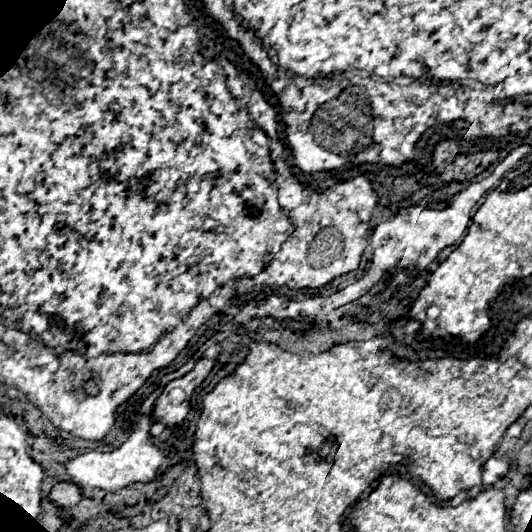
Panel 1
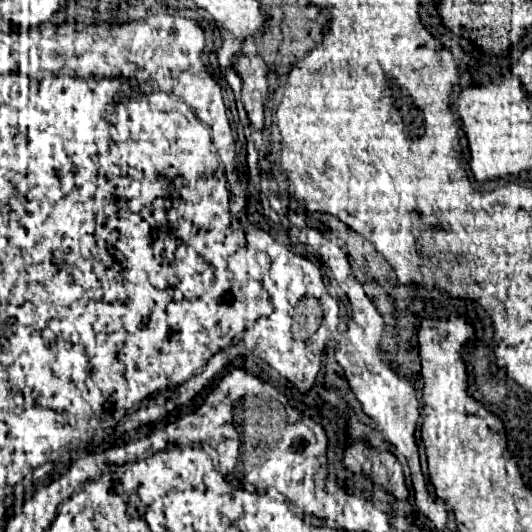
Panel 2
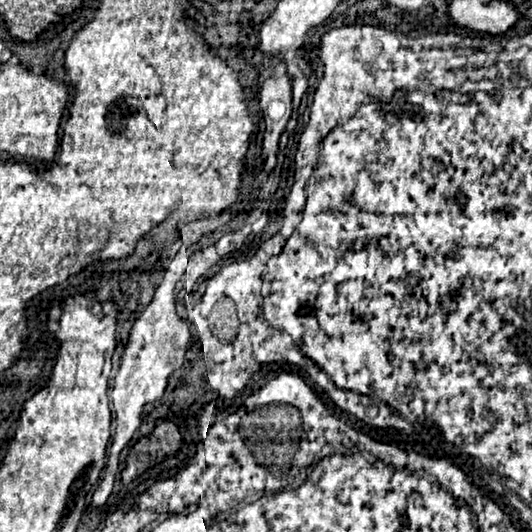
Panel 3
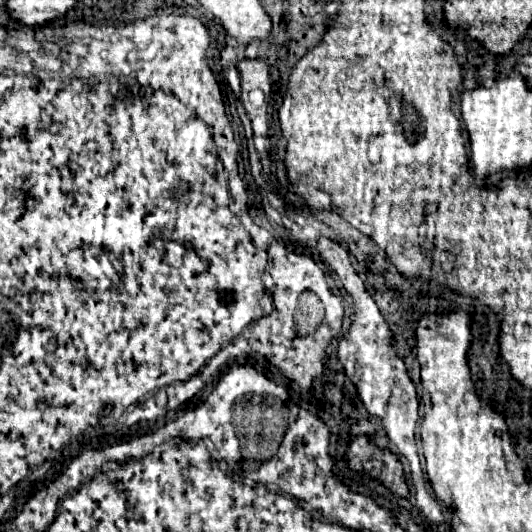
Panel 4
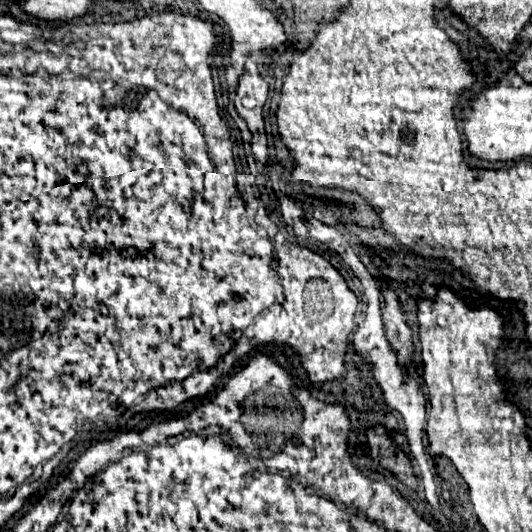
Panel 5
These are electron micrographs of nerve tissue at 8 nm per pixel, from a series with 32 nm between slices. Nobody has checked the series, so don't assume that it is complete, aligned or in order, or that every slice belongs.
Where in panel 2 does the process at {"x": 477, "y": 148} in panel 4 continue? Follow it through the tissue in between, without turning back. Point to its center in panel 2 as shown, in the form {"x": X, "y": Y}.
{"x": 508, "y": 134}

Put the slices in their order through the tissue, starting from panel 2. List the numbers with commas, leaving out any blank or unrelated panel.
2, 4, 3, 1, 5

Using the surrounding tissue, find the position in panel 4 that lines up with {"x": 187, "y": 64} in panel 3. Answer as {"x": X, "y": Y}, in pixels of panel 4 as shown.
{"x": 345, "y": 53}

